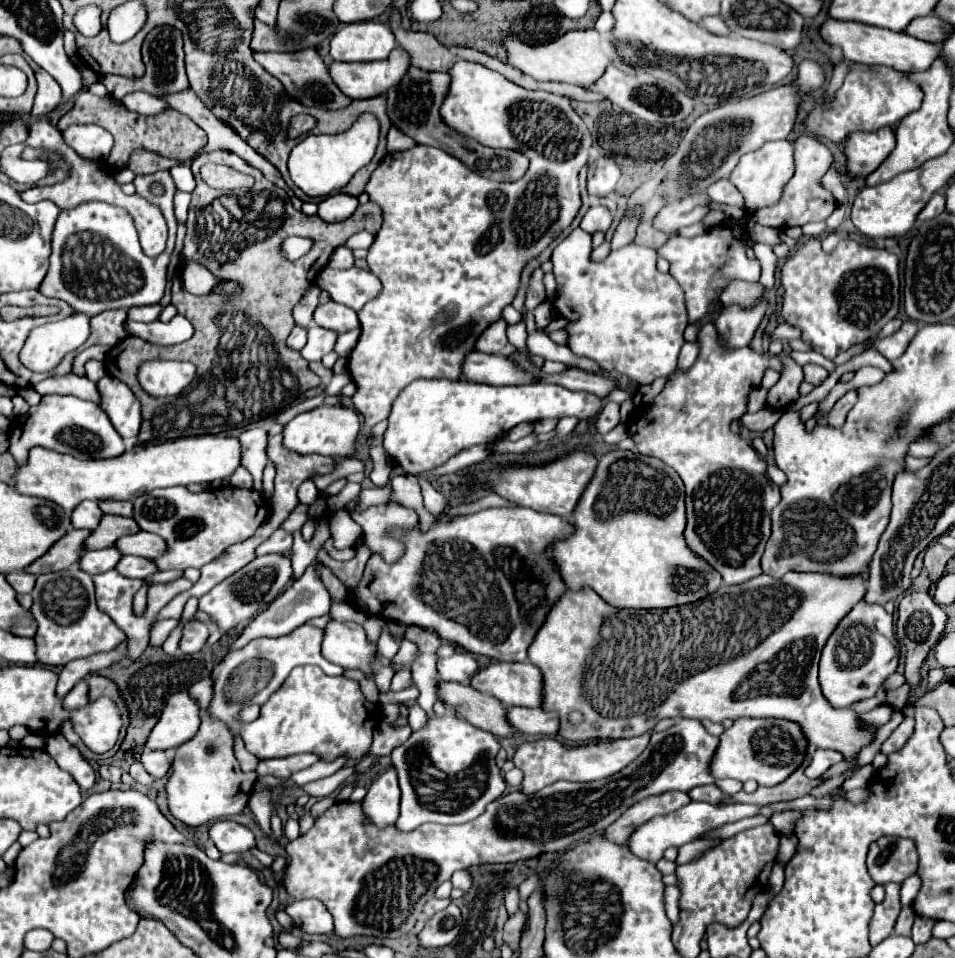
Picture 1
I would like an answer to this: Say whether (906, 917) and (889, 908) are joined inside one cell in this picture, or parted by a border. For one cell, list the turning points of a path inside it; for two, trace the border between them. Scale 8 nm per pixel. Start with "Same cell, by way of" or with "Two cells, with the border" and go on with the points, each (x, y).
Two cells, with the border (893, 934), (895, 923), (897, 922), (902, 907)

